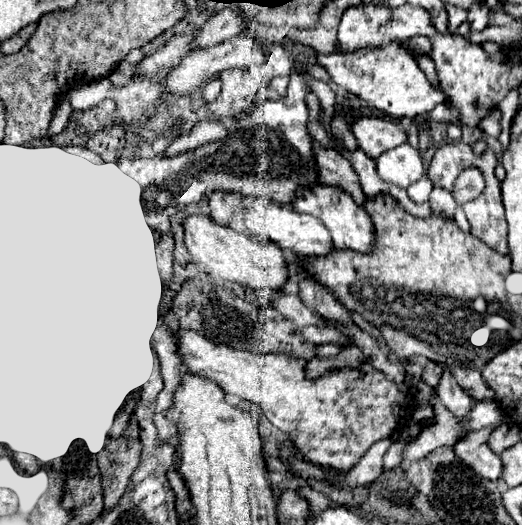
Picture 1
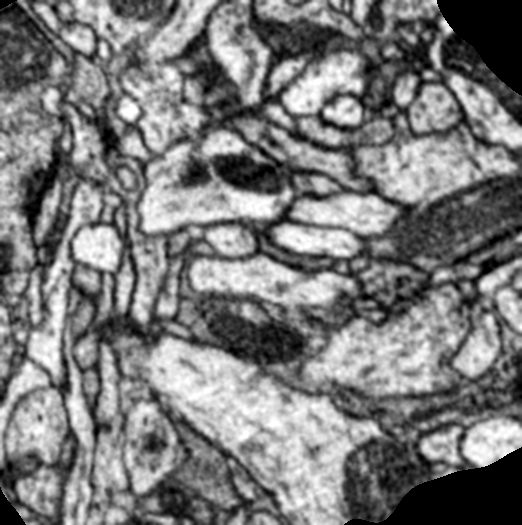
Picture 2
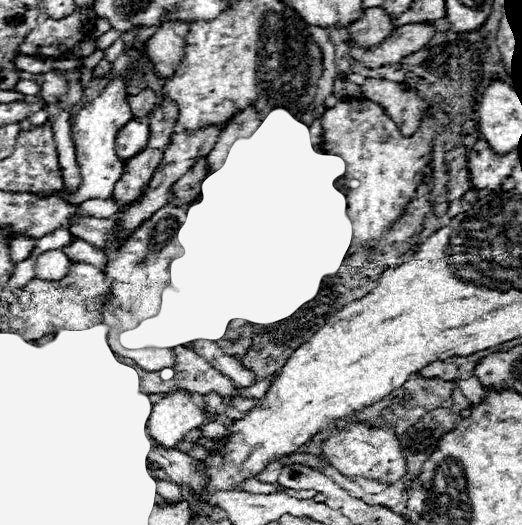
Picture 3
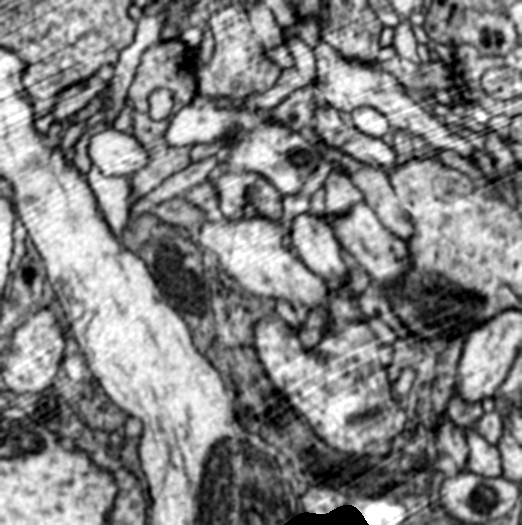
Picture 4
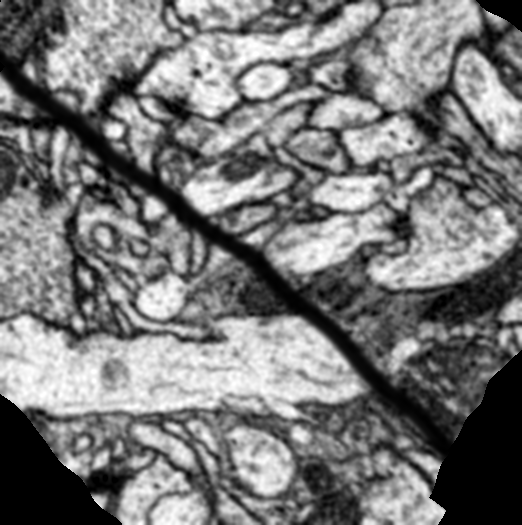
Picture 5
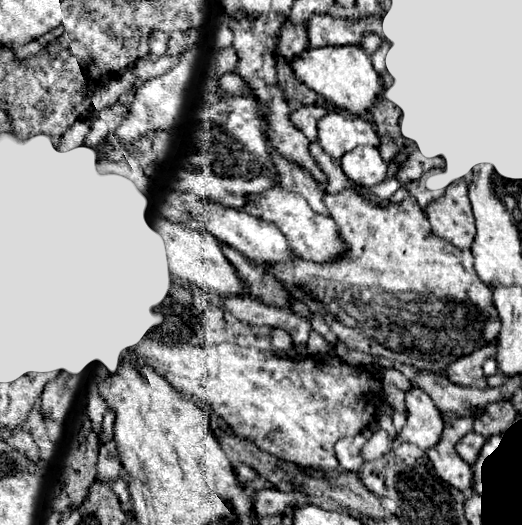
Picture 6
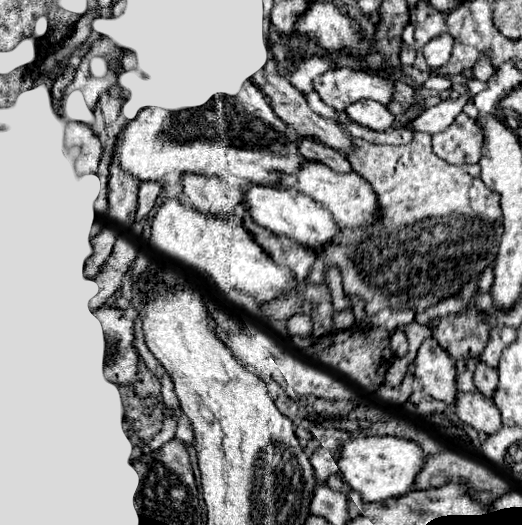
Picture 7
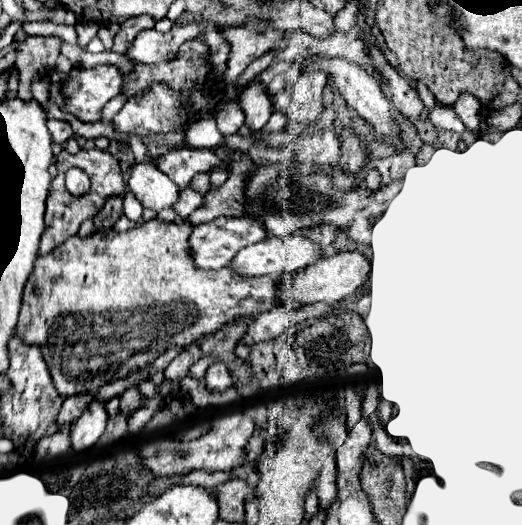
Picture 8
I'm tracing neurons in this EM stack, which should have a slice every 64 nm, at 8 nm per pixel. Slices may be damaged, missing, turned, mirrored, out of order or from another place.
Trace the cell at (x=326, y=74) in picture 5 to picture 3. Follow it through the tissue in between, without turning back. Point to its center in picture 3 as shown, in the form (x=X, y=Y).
(x=140, y=104)

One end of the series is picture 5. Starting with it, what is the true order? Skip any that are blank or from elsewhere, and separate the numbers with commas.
5, 4, 3, 2, 7, 6, 1, 8

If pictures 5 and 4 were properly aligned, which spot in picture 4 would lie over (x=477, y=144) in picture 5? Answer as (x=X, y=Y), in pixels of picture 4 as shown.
(x=440, y=374)

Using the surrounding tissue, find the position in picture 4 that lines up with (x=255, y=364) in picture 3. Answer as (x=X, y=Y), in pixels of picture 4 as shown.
(x=146, y=232)

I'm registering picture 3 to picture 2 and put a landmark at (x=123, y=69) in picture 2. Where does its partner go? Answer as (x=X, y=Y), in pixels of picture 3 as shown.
(x=12, y=326)

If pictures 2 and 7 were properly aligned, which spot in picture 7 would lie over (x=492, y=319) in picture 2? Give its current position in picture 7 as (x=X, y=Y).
(x=410, y=375)

